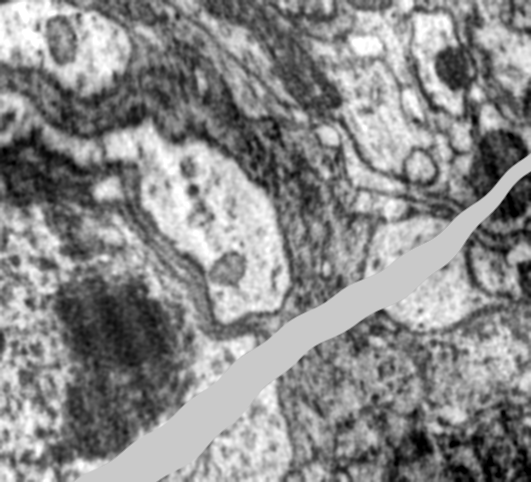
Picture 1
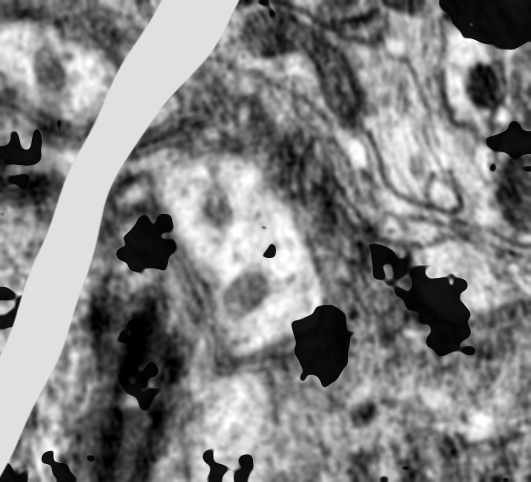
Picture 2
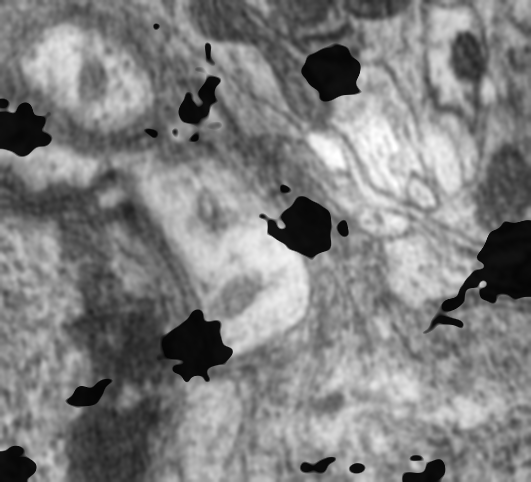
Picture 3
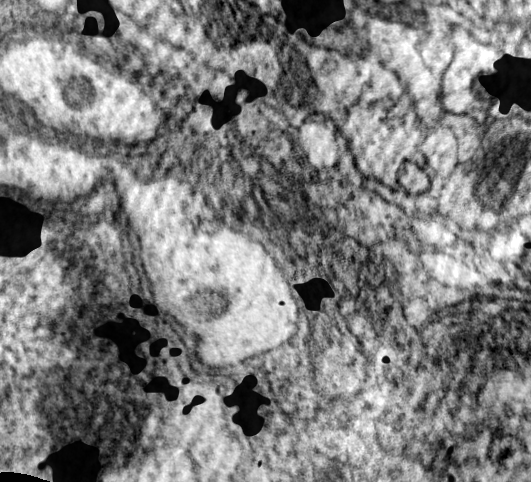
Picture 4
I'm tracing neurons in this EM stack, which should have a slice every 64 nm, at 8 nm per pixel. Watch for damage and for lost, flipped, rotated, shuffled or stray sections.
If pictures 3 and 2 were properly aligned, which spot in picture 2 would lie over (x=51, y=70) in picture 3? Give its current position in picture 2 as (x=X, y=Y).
(x=2, y=73)

